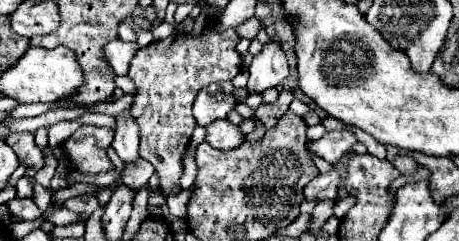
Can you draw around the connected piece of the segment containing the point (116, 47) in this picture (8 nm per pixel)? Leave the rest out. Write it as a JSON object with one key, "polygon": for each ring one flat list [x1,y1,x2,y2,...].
{"polygon":[[115,39,103,47,103,53,105,53,105,59,111,63,115,75,125,75,127,63,131,61,131,57,135,55,137,49,139,49,137,43,125,43,121,39]]}

